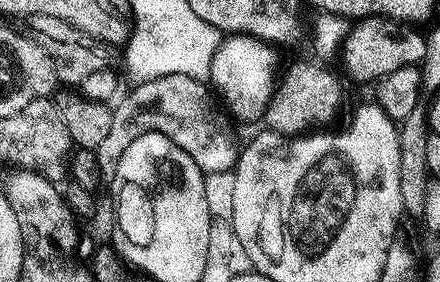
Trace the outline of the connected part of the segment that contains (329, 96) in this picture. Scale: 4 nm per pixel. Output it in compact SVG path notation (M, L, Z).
M316 62L311 63L296 64L285 76L283 73L272 94L272 101L268 103L266 124L274 131L281 132L281 137L308 134L331 125L328 123L339 114L340 107L344 104L344 92L339 88L335 76L324 69L327 67Z

